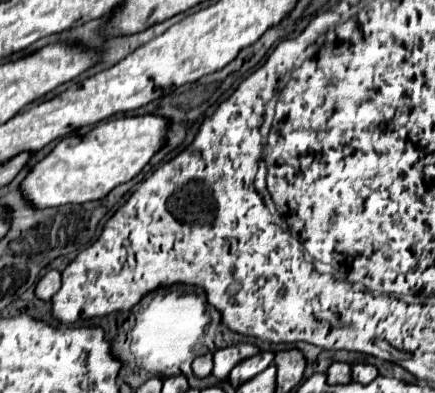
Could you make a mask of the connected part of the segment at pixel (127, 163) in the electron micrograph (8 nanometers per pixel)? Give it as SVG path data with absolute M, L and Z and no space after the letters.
M159 114L111 118L83 136L63 138L51 154L33 166L21 190L37 208L81 204L105 198L115 186L133 180L145 164L167 144L169 118Z

